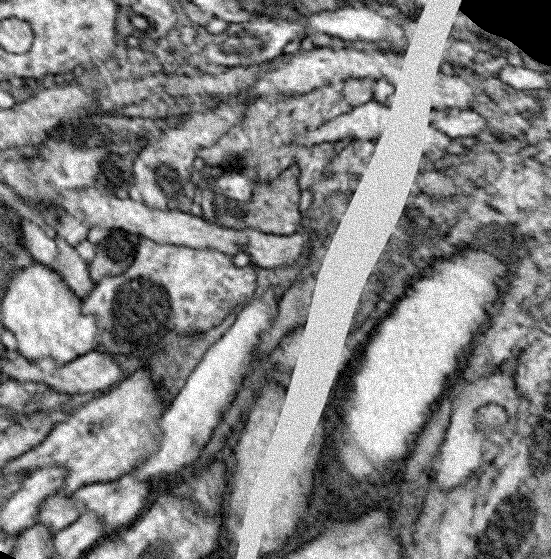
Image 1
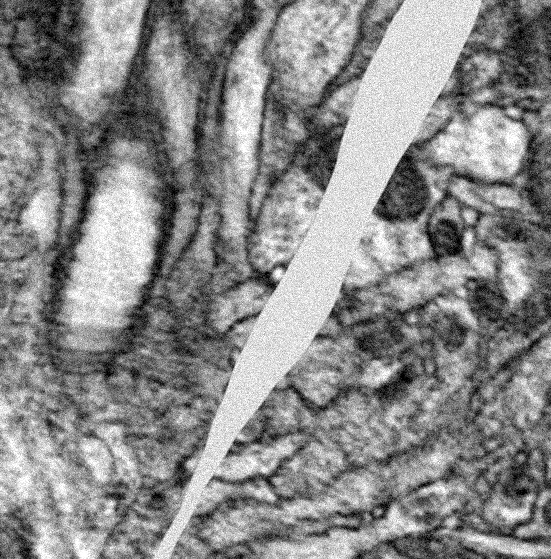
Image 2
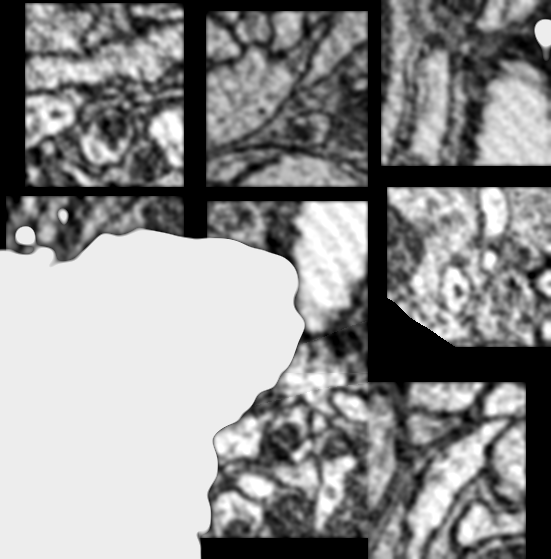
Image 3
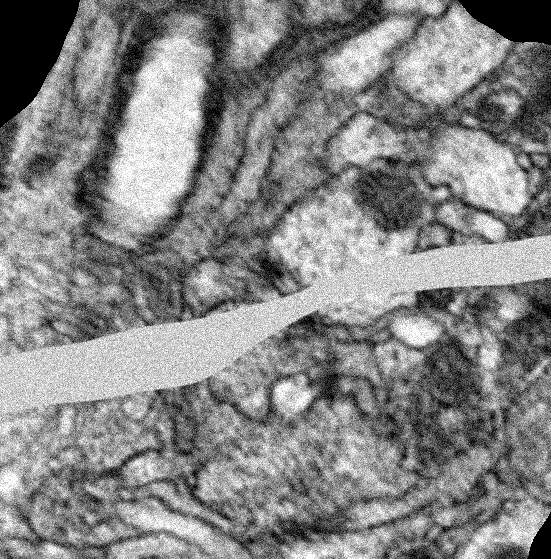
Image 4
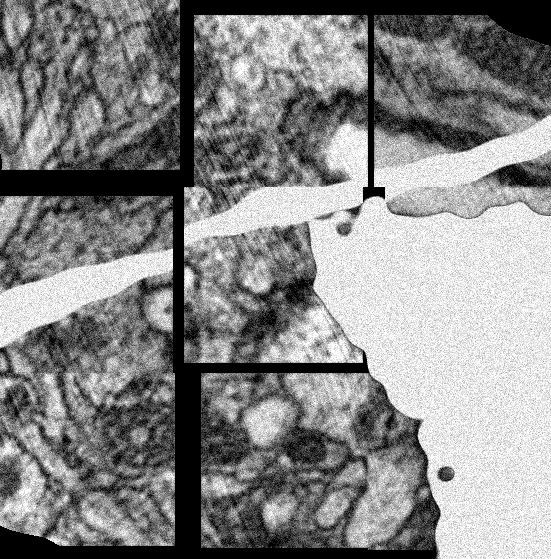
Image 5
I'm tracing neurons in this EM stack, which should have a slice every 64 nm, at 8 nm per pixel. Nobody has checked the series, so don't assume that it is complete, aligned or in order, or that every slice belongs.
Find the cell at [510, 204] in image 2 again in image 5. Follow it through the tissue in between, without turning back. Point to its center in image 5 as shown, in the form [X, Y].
[335, 503]

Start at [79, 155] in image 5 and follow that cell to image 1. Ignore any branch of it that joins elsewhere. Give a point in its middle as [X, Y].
[372, 120]

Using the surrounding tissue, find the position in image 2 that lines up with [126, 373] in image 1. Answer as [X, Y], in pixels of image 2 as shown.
[322, 109]

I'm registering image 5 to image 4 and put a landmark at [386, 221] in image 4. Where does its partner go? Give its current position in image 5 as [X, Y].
[362, 414]

